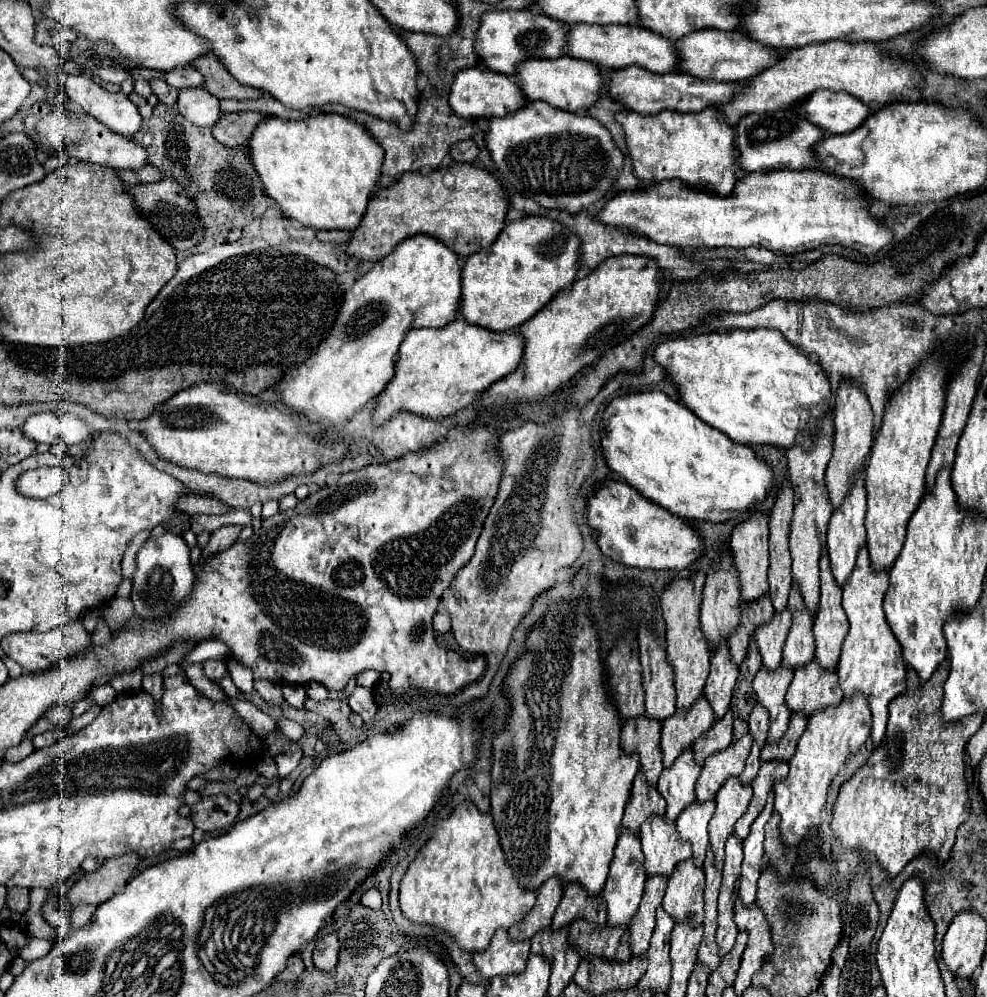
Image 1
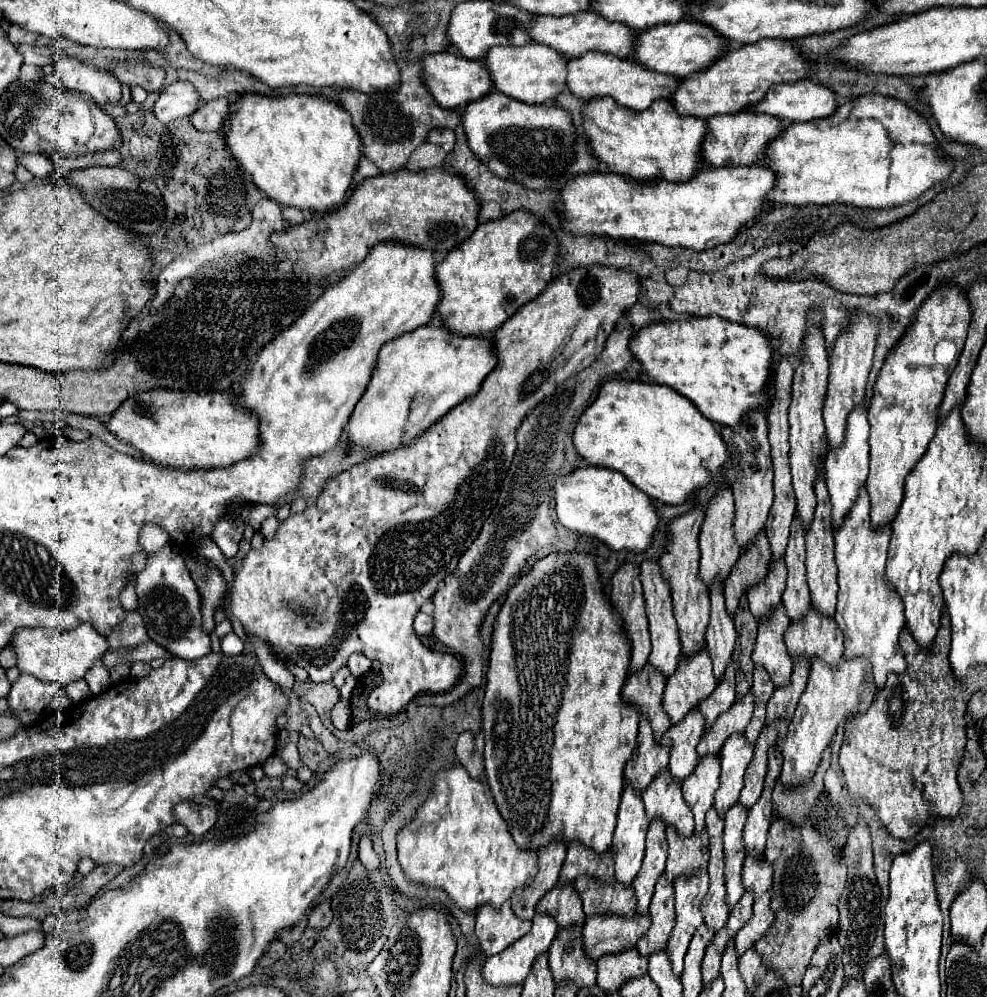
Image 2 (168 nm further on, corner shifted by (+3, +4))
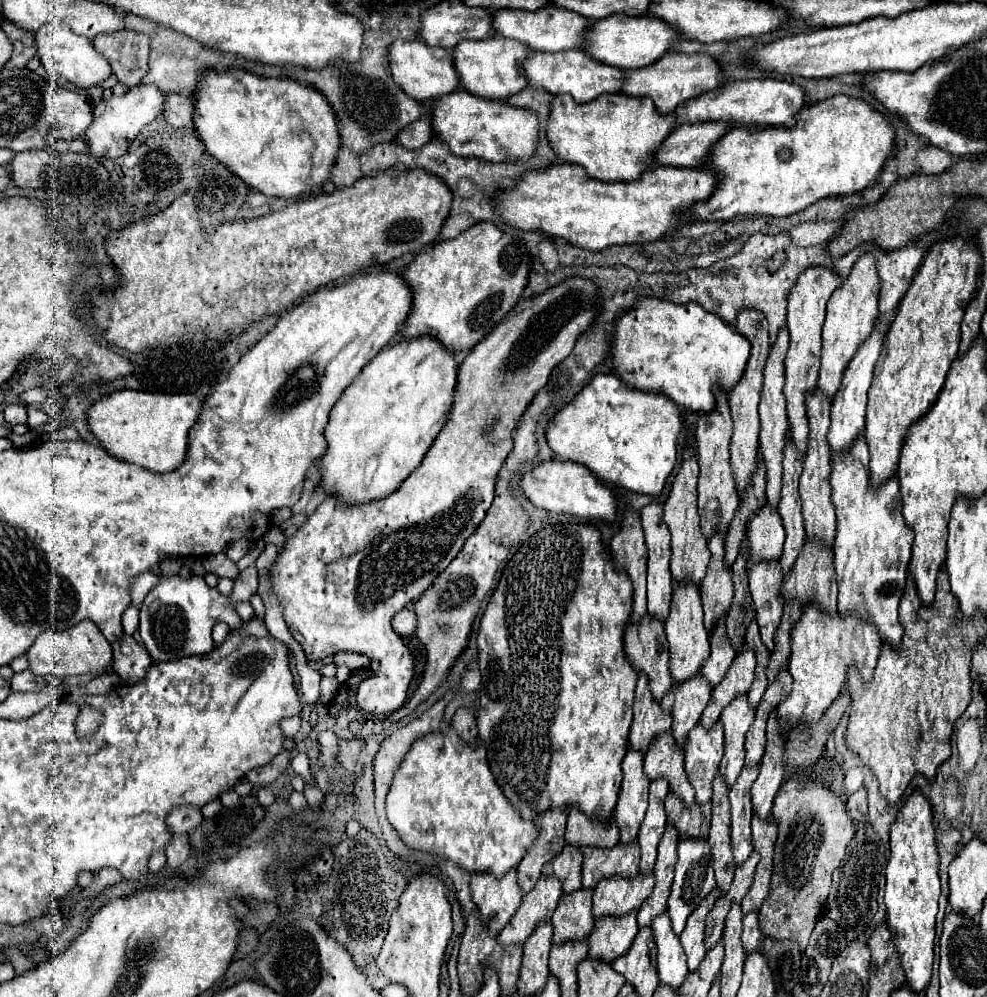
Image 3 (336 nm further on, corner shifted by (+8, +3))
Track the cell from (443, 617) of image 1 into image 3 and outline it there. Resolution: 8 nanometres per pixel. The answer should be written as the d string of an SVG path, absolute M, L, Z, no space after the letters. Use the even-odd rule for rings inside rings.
M407 606L405 610L401 610L399 614L393 616L393 630L397 630L397 634L401 636L411 636L415 632L415 614L411 610L411 606Z

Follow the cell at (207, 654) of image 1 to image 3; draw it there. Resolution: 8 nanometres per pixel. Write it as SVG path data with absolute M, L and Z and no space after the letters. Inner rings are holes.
M251 564L247 570L243 570L239 574L239 578L235 580L235 588L233 588L233 604L237 604L239 600L249 600L253 592L257 592L257 578L259 578L259 572L257 572L257 566Z

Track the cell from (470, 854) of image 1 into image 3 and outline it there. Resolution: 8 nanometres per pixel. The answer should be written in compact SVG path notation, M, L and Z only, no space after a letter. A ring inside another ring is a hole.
M453 728L447 732L425 734L413 742L411 750L393 774L393 782L387 792L387 818L407 846L441 854L467 872L491 870L497 878L515 868L537 838L537 826L531 820L523 820L519 810L497 786L487 764L487 750L483 742L477 738L471 746L463 742Z

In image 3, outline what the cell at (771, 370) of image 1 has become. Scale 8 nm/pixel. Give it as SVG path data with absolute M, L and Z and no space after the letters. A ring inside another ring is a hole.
M637 298L635 306L631 306L623 316L615 322L613 342L611 342L611 360L617 376L631 388L647 390L653 394L663 394L671 398L677 406L689 408L695 412L709 412L715 404L713 384L719 384L723 392L731 390L741 378L747 358L751 354L749 340L731 326L727 326L717 314L703 310L697 302L673 304L669 300L659 298Z

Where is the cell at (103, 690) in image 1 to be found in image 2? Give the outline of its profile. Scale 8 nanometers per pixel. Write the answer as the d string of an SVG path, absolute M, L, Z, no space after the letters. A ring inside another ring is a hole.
M84 679L70 683L70 685L66 687L66 693L68 693L68 697L70 697L74 703L82 703L82 701L86 701L86 699L92 697L92 693L90 693L90 689L88 689L88 685L86 685Z

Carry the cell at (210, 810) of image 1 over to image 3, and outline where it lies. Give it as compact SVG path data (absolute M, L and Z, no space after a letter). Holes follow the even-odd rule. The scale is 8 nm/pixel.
M179 806L167 816L167 826L171 834L189 834L203 822L201 810L195 806Z

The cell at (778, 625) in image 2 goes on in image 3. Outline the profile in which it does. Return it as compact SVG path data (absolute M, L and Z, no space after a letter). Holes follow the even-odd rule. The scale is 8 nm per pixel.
M765 560L755 562L749 570L749 588L757 608L757 622L761 630L763 644L773 650L773 636L777 632L781 614L783 614L783 596L781 596L781 562Z

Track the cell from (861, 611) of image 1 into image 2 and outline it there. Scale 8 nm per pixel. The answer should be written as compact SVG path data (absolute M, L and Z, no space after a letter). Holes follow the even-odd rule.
M862 489L862 497L858 497L858 505L852 509L850 517L844 521L842 529L834 533L836 535L836 567L838 567L838 607L836 607L836 625L840 627L842 635L844 635L844 657L846 659L868 659L872 665L872 673L874 673L874 683L876 689L884 689L886 687L886 677L888 673L896 673L902 675L906 669L906 661L902 655L902 649L898 645L900 641L900 633L904 629L904 621L902 621L902 607L898 605L898 597L894 597L894 593L890 593L890 589L886 589L886 581L884 581L884 567L886 567L886 553L888 553L888 541L890 541L890 527L878 529L874 531L870 527L870 503L868 503L868 493L866 489Z

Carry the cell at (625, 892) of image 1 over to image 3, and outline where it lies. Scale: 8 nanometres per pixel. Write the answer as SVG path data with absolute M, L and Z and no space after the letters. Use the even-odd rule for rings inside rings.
M631 746L627 748L621 768L623 768L623 784L613 816L617 818L621 842L629 844L639 834L639 826L647 810L649 778L643 772L643 754L639 750L633 750Z

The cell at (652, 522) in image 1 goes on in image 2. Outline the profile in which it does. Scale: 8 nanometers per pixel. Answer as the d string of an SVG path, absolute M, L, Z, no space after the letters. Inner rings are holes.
M580 467L566 477L558 477L554 485L558 521L586 537L606 543L614 551L646 553L658 529L658 511L646 493L634 489L622 473L602 467Z

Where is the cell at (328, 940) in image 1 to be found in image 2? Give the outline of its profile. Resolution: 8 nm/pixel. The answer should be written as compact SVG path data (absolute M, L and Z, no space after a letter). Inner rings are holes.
M320 903L320 905L316 905L316 907L312 909L312 913L310 913L310 917L308 917L308 927L320 931L320 929L326 929L326 927L330 925L330 921L332 921L330 903Z

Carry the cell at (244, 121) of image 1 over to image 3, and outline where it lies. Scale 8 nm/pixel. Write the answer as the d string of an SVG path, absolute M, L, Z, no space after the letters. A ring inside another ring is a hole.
M167 94L163 104L163 118L171 126L193 126L193 98Z

